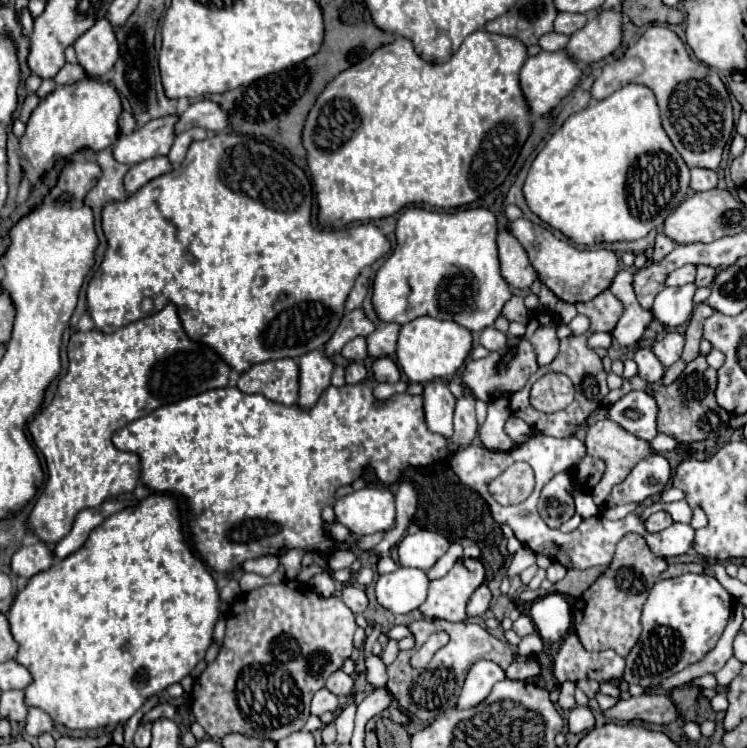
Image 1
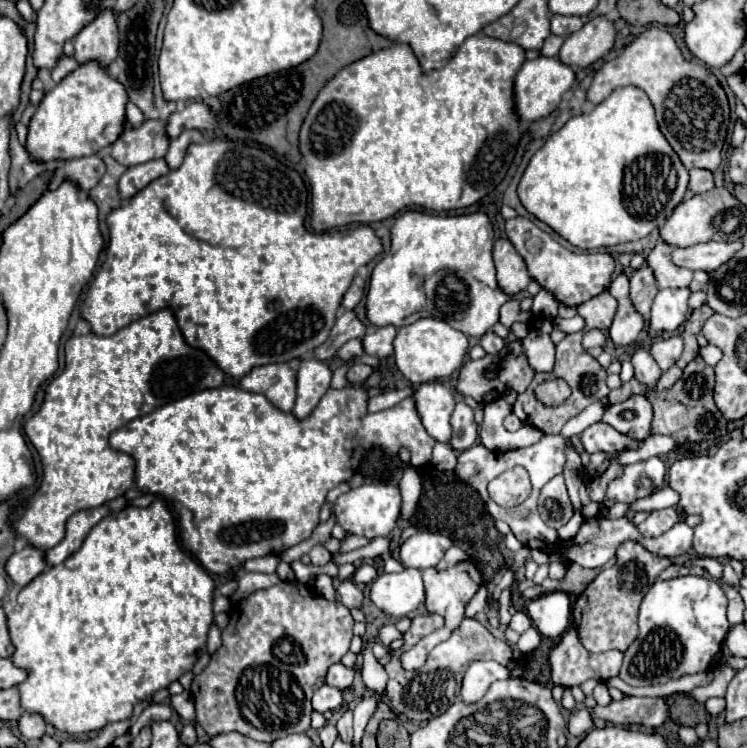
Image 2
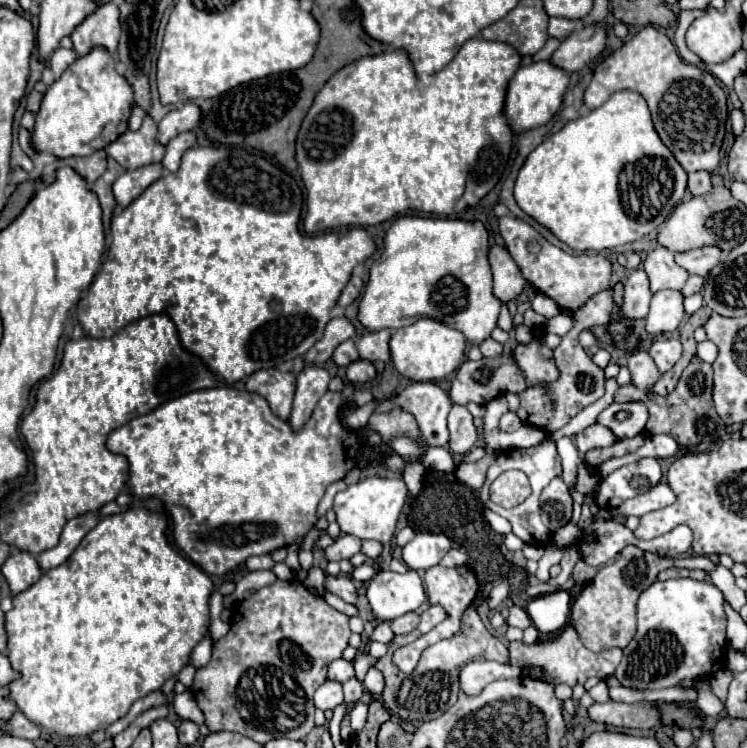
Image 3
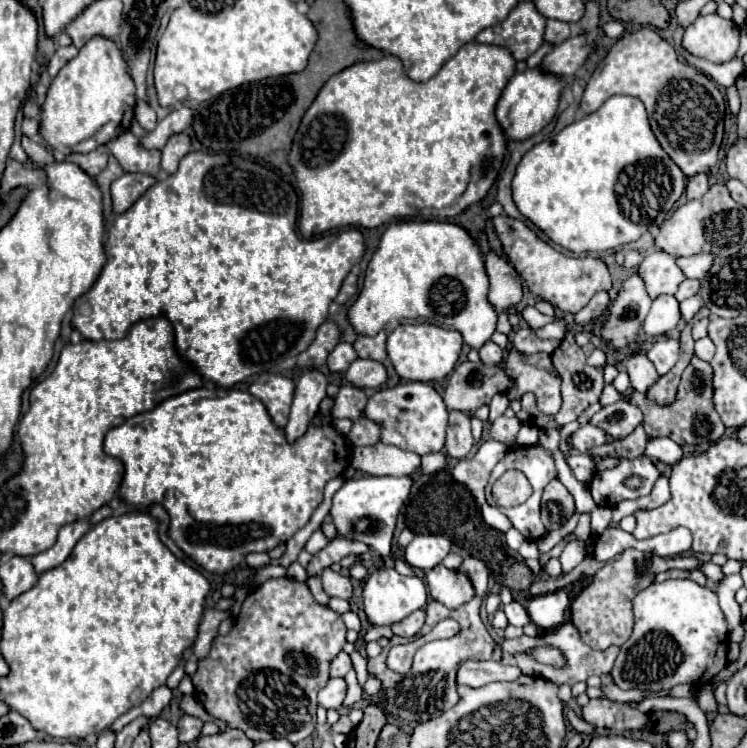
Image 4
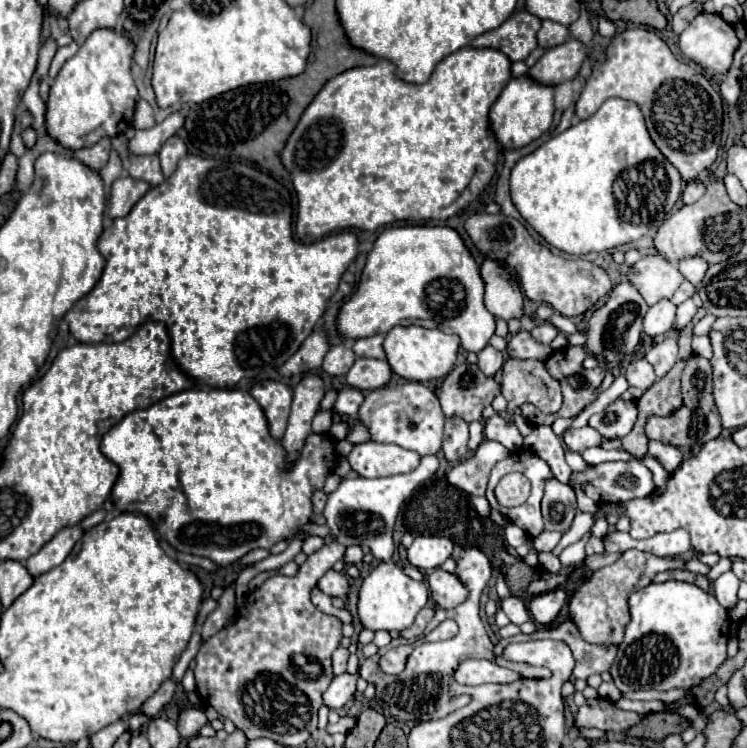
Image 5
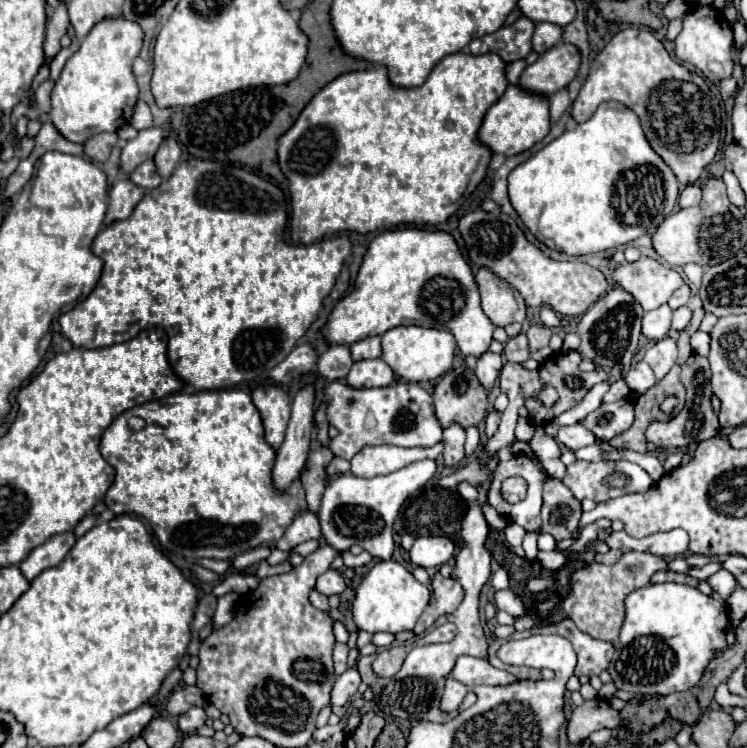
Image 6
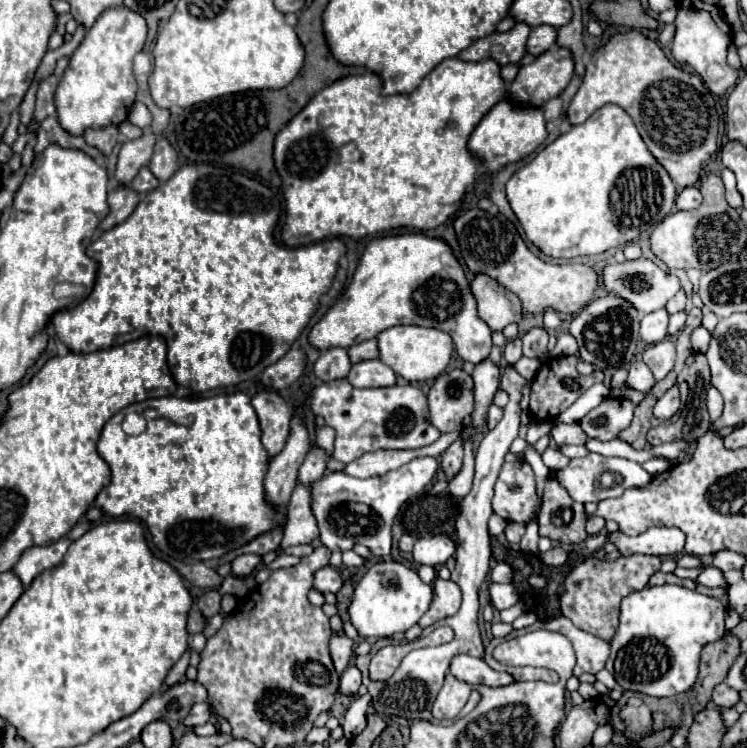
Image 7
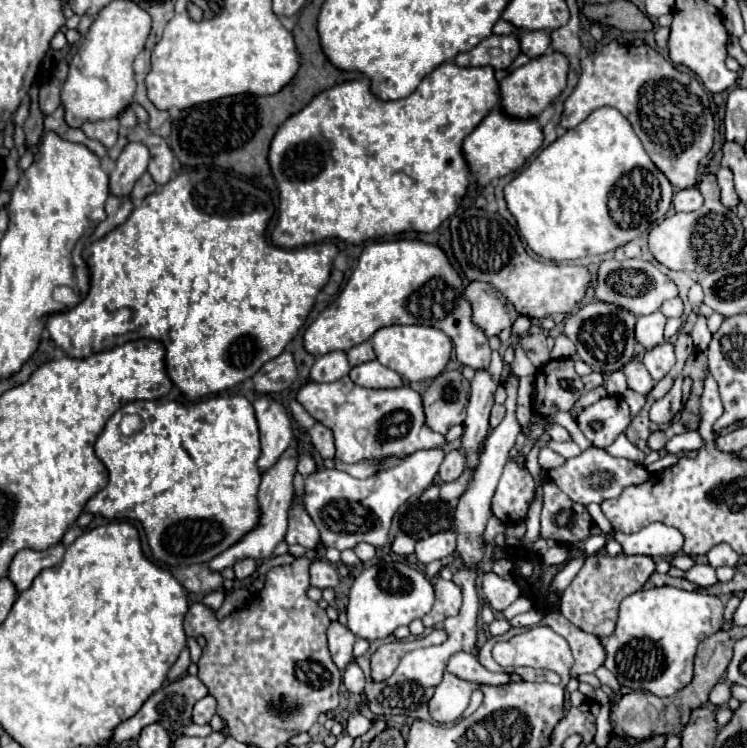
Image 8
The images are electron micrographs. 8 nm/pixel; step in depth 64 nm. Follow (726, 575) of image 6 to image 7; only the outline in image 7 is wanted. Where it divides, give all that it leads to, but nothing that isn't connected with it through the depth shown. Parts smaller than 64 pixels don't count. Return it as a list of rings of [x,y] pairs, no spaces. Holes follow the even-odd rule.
[[[704,566],[702,572],[698,574],[696,582],[698,584],[706,584],[710,588],[714,588],[714,586],[726,586],[726,582],[722,578],[722,572],[718,568],[714,568],[714,566]]]

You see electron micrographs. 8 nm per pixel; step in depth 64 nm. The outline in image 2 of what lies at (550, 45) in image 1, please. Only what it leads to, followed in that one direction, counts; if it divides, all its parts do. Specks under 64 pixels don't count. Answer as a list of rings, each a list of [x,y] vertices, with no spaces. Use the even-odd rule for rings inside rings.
[[[554,34],[548,36],[546,42],[544,42],[544,46],[542,46],[542,50],[540,50],[540,54],[548,56],[548,58],[554,58],[558,54],[562,42],[564,42],[564,38],[560,38],[560,36],[554,36]]]

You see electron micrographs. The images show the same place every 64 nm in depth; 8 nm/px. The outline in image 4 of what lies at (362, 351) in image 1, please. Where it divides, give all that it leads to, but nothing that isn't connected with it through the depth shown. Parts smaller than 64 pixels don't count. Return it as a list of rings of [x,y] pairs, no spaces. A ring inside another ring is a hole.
[[[340,342],[328,356],[328,370],[330,372],[346,372],[348,366],[358,358],[358,354],[354,352],[352,344],[346,344],[346,342]]]

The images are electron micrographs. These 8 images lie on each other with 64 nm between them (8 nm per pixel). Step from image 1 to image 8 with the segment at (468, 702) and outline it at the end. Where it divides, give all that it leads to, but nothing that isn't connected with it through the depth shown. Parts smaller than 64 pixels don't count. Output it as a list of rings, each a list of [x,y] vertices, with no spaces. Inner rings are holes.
[[[456,652],[450,660],[448,660],[448,672],[452,672],[458,678],[476,682],[476,684],[506,684],[510,682],[508,674],[494,674],[488,672],[474,654],[470,652]]]

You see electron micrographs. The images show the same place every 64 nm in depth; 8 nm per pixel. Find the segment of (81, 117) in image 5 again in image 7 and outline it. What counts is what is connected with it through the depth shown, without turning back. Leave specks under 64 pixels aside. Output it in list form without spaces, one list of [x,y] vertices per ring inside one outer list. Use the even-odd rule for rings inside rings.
[[[120,6],[108,8],[108,12],[100,14],[100,20],[96,20],[74,50],[68,70],[56,88],[56,114],[64,130],[70,134],[82,134],[86,128],[124,122],[136,96],[132,58],[144,48],[146,34],[146,20],[138,12],[128,12],[128,8]]]

